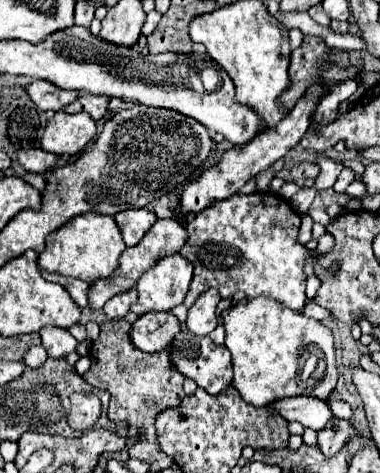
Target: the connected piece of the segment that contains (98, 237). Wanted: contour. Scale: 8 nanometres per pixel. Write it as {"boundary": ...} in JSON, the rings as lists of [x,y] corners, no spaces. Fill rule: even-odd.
{"boundary":[[[86,213],[48,235],[46,249],[38,257],[38,267],[48,273],[76,277],[92,285],[98,279],[104,279],[118,271],[118,259],[124,249],[126,245],[114,217],[102,213]]]}

